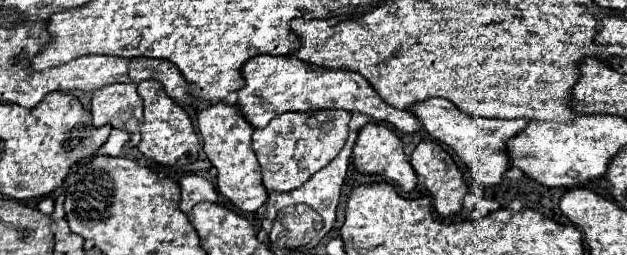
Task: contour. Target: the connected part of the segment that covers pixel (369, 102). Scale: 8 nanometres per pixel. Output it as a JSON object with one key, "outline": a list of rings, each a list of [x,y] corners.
{"outline":[[[256,55],[248,59],[242,67],[242,77],[246,85],[238,91],[236,107],[242,117],[252,123],[252,127],[266,127],[276,115],[288,111],[322,111],[322,109],[344,109],[350,113],[364,113],[376,121],[386,121],[394,125],[402,133],[416,133],[420,129],[418,119],[410,111],[402,111],[386,105],[380,95],[370,87],[362,75],[352,71],[328,71],[324,67],[308,65],[296,57],[272,57],[272,55]]]}

